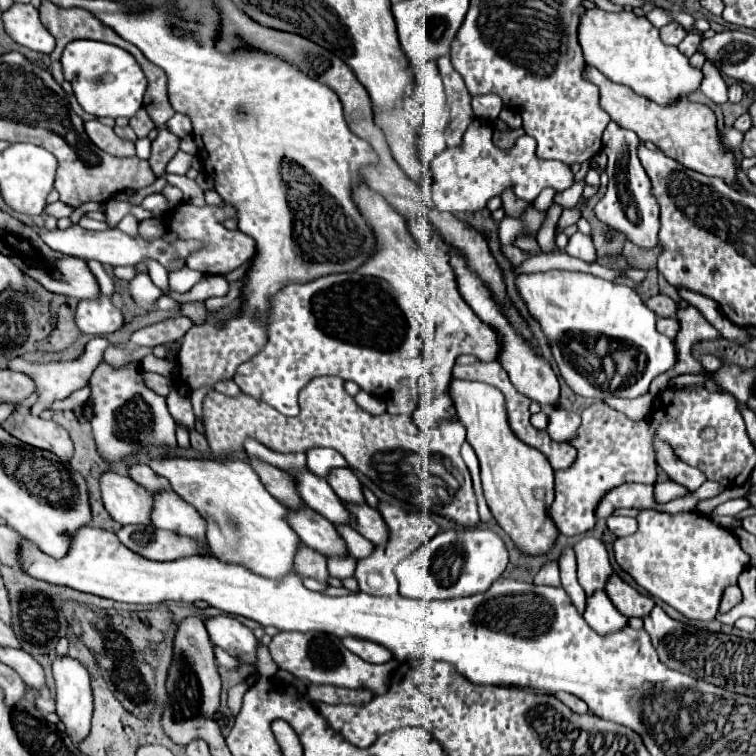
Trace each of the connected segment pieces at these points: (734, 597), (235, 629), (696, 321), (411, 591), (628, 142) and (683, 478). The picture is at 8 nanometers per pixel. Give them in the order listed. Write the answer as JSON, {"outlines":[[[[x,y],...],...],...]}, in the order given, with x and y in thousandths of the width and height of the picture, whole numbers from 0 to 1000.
{"outlines":[[[[967,774],[964,779],[959,779],[956,790],[954,790],[954,800],[951,800],[951,811],[962,811],[964,806],[970,806],[978,795],[983,792],[980,779],[975,774]]],[[[287,813],[287,816],[271,819],[271,829],[274,829],[276,845],[292,858],[298,858],[303,866],[327,877],[340,877],[337,858],[343,848],[337,845],[335,835],[319,827],[313,819]]],[[[898,406],[896,411],[896,425],[898,425],[898,440],[893,446],[893,459],[896,459],[896,480],[874,496],[870,496],[862,505],[858,519],[868,525],[876,512],[870,503],[880,503],[880,515],[885,511],[886,501],[906,493],[935,493],[927,491],[927,483],[917,478],[914,472],[914,456],[922,451],[938,451],[946,448],[951,440],[943,435],[943,430],[930,419],[930,414],[922,406]]],[[[594,700],[578,705],[557,726],[536,737],[522,763],[528,769],[528,784],[546,792],[599,792],[644,782],[657,769],[673,745],[668,716],[649,700]]],[[[813,163],[803,165],[803,171],[798,176],[798,200],[806,208],[806,213],[803,213],[806,247],[803,247],[800,261],[787,271],[787,284],[792,292],[806,298],[808,303],[824,308],[843,327],[866,329],[866,327],[872,327],[869,308],[874,303],[872,271],[861,255],[858,231],[853,229],[853,224],[843,208],[843,192],[845,189],[848,187],[837,173],[821,171]]],[[[866,583],[866,594],[869,594],[869,610],[872,610],[872,618],[898,642],[903,642],[911,652],[917,652],[919,647],[925,647],[930,639],[933,639],[933,628],[922,620],[922,618],[914,618],[909,612],[903,612],[901,607],[893,604],[890,594],[877,586],[877,583]]]]}

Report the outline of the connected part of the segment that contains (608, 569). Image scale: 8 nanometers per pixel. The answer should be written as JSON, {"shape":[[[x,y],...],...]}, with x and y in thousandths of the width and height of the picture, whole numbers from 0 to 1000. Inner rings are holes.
{"shape":[[[776,710],[769,713],[758,726],[763,734],[763,763],[774,784],[782,787],[784,782],[798,779],[803,763],[811,758],[811,750],[806,745],[806,731],[798,716]]]}

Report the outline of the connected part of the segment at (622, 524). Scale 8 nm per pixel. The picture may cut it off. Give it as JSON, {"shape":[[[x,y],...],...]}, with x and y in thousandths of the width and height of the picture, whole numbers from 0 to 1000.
{"shape":[[[806,684],[803,687],[803,697],[816,708],[816,710],[827,710],[827,708],[837,708],[843,702],[843,689],[832,687],[832,684]]]}

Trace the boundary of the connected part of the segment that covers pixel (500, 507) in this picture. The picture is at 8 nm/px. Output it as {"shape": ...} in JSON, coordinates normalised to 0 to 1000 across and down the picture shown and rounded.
{"shape":[[[597,501],[594,522],[602,530],[610,562],[618,567],[618,586],[634,607],[639,649],[652,684],[692,731],[721,731],[737,713],[737,700],[724,681],[731,665],[731,618],[716,597],[694,589],[679,573],[668,549],[668,525],[657,512]]]}

